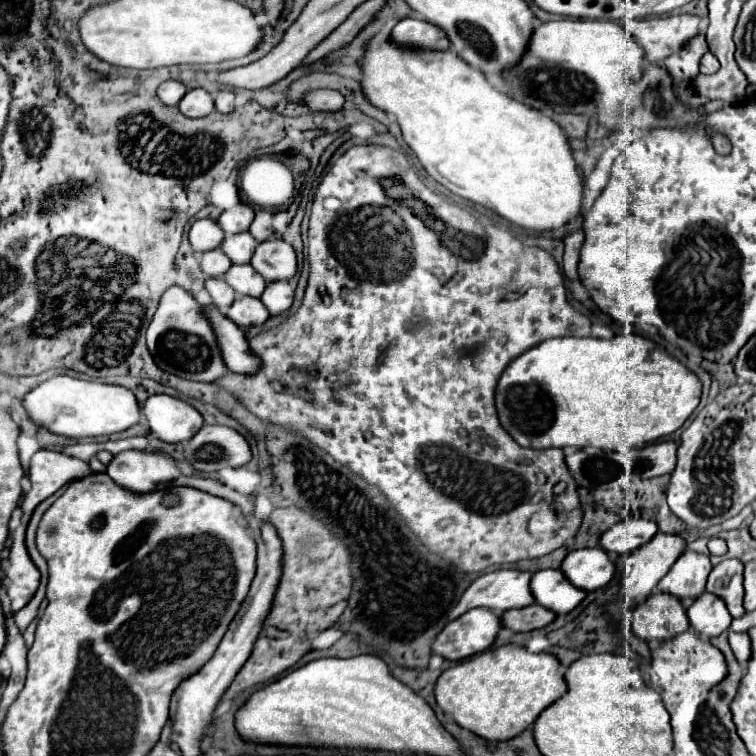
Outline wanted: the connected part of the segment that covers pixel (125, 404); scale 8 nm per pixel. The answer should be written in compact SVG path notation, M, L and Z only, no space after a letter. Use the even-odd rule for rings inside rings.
M54 376L24 396L24 408L38 428L68 438L106 436L140 422L140 406L134 394L122 386L86 382L70 376Z

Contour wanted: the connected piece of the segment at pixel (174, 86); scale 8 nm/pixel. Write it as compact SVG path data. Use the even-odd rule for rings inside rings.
M164 82L158 88L158 98L168 106L176 106L184 98L184 94L186 94L186 88L180 82Z

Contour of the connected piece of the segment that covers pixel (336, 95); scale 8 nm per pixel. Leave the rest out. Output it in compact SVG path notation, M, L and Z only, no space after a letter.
M314 90L314 92L308 92L304 104L310 106L312 110L338 112L338 110L344 108L346 98L340 92L336 92L336 90Z

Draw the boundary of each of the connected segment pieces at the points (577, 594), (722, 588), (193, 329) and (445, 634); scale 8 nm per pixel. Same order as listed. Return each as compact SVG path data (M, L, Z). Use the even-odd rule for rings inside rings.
M562 570L534 572L530 580L530 590L536 602L552 610L554 614L568 614L586 598L586 592L572 586Z
M726 558L716 564L708 576L706 588L726 600L732 618L740 618L744 610L744 564L738 558Z
M172 286L168 288L162 298L160 306L148 326L148 350L160 366L160 370L186 378L186 380L198 380L198 382L214 382L216 378L226 374L226 364L220 356L214 332L204 316L204 306L198 304L190 292L184 288Z
M474 608L450 622L434 640L432 652L446 660L464 660L484 652L502 628L500 616L488 608Z

